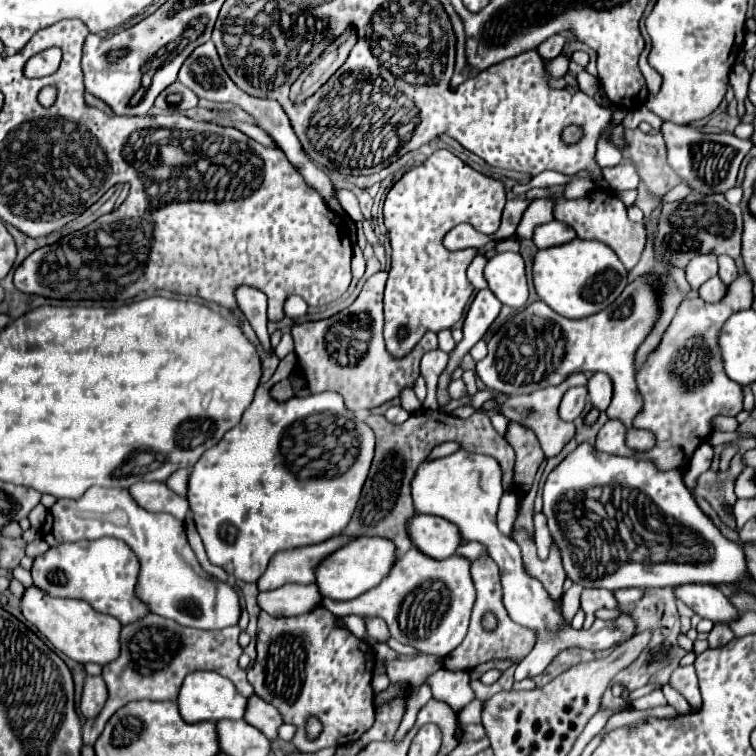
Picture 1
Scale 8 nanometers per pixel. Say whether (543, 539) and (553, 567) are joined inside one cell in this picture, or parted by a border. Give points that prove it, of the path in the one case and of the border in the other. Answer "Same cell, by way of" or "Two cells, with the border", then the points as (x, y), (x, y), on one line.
Two cells, with the border (533, 534), (535, 538), (539, 559), (542, 559), (544, 562), (548, 559), (550, 548), (553, 542)

